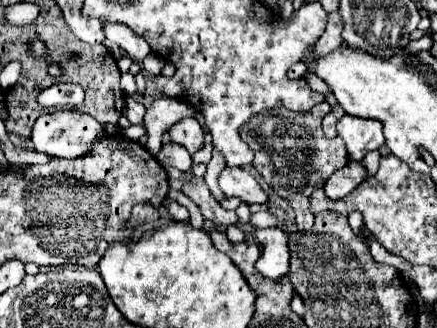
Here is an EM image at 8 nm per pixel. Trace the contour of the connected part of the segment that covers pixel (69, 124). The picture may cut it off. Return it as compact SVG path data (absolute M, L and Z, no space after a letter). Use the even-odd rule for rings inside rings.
M59 110L37 118L31 142L37 152L61 158L75 158L87 154L93 140L103 136L103 128L91 116L79 110Z

